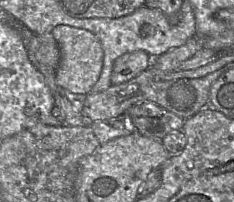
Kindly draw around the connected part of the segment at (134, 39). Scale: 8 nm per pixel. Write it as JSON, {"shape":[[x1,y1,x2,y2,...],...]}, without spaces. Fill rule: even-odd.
{"shape":[[132,16,112,20,106,25,93,26,93,35,96,36,103,52,101,70,103,66,110,67,113,61,123,55,131,54,132,64,148,64,146,47,142,47,146,36,142,36,141,24]]}

